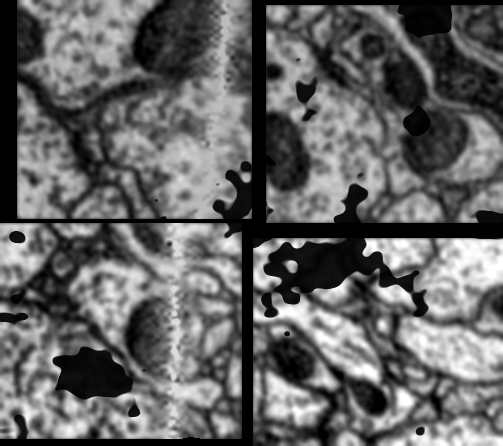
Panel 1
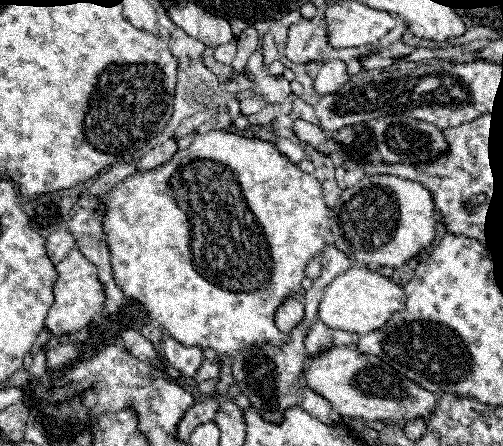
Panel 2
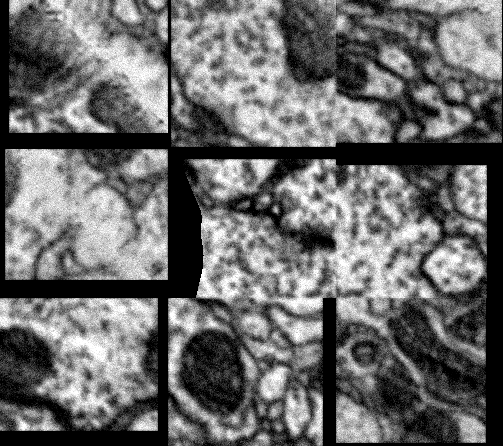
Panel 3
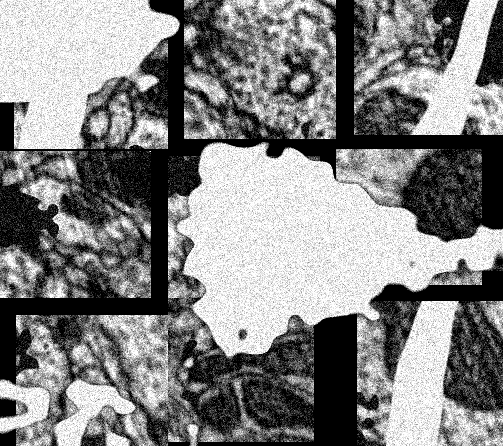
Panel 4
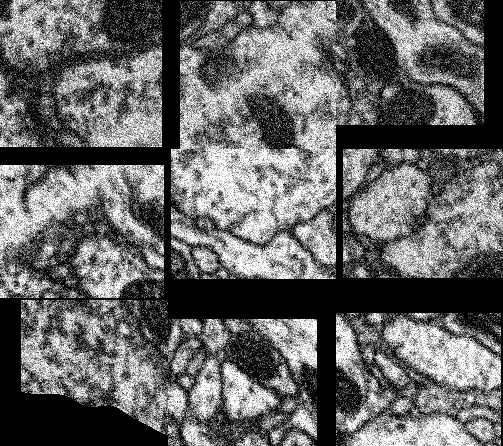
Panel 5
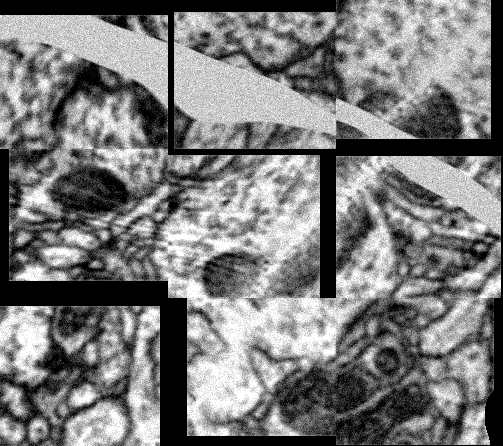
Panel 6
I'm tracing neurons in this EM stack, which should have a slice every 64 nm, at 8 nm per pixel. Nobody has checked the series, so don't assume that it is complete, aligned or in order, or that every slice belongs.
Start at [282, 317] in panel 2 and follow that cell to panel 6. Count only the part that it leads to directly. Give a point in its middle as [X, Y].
[197, 328]

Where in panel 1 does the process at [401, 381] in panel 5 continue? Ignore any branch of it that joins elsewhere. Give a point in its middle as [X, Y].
[413, 372]

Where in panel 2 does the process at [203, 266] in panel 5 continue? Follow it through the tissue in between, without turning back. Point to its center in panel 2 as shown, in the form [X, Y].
[187, 360]

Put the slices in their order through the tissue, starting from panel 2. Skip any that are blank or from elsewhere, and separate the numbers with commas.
2, 4, 6, 3, 1, 5

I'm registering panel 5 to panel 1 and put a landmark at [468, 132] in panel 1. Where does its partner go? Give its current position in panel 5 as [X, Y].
[435, 107]

